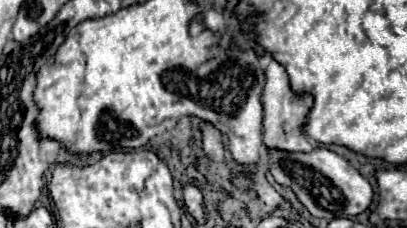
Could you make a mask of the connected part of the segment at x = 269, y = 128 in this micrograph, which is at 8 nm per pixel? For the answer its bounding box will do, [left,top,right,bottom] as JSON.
[262,62,312,152]

